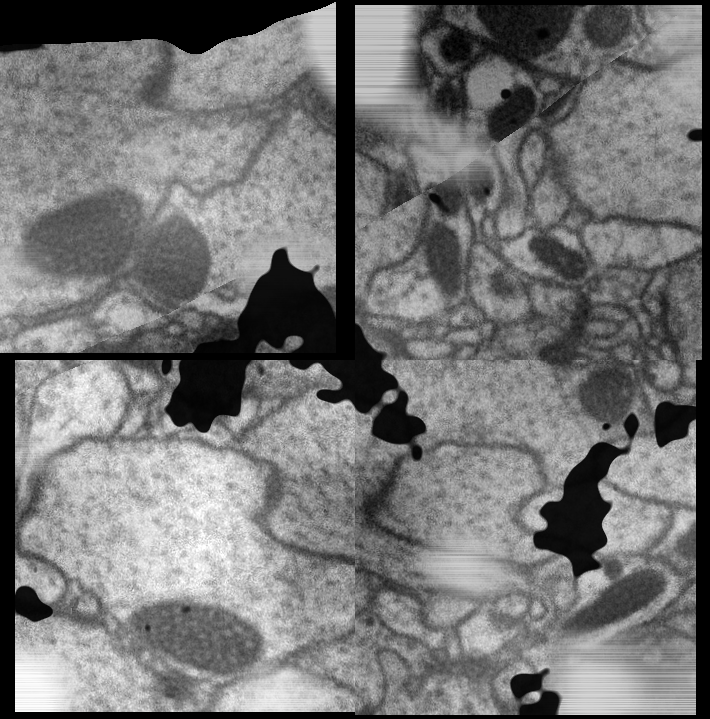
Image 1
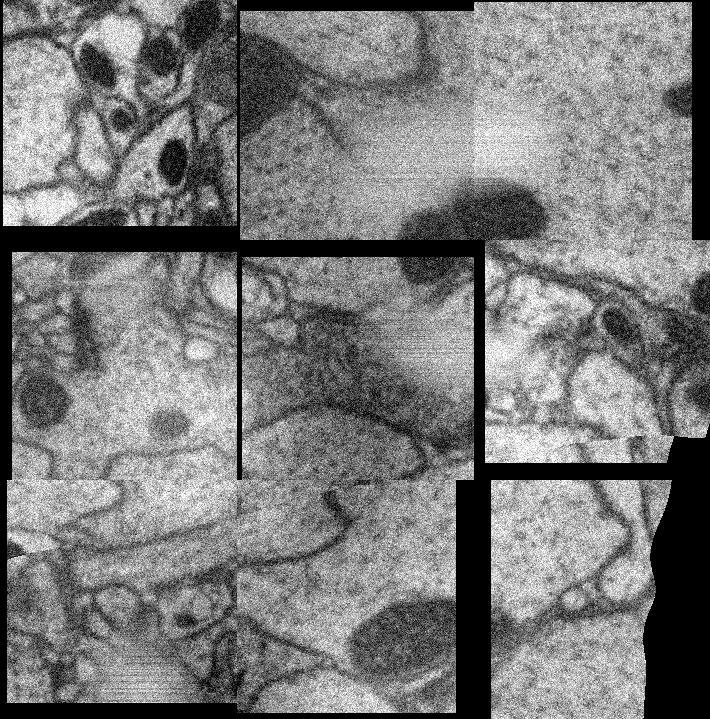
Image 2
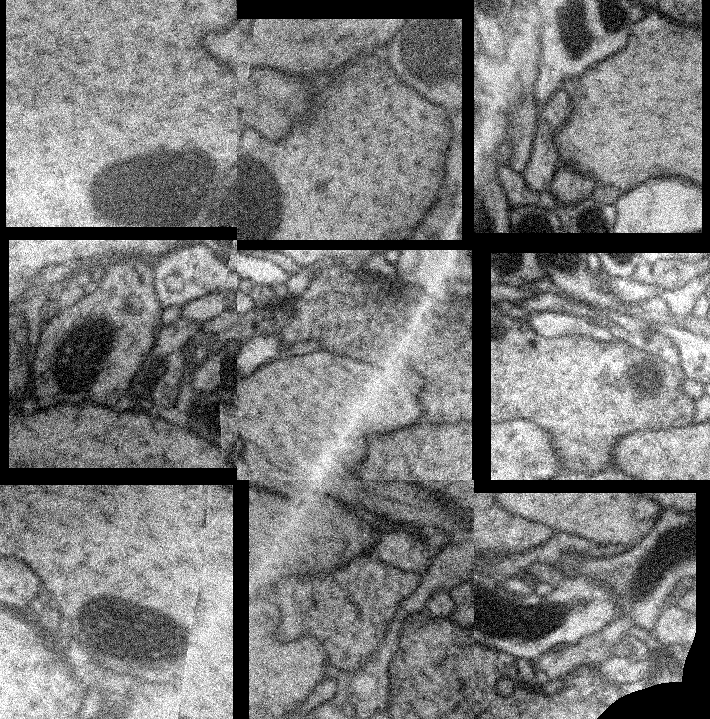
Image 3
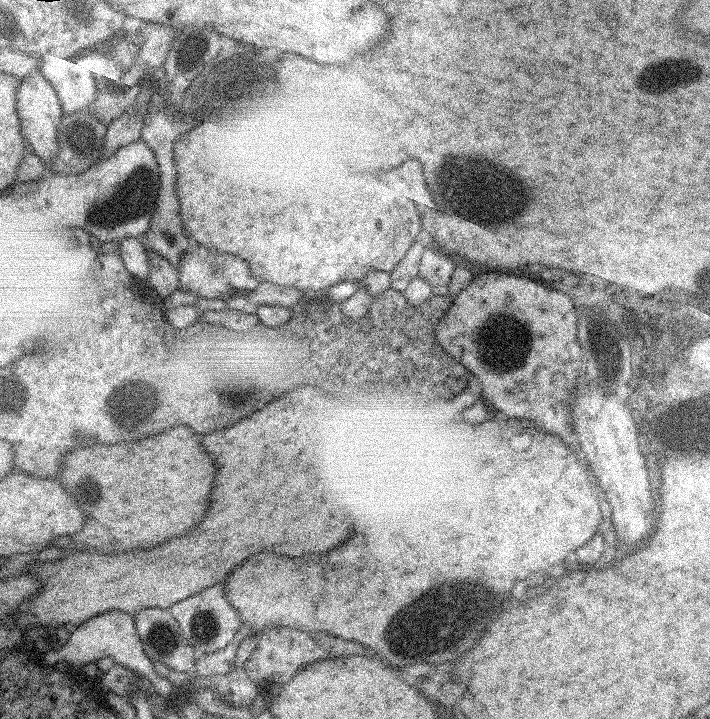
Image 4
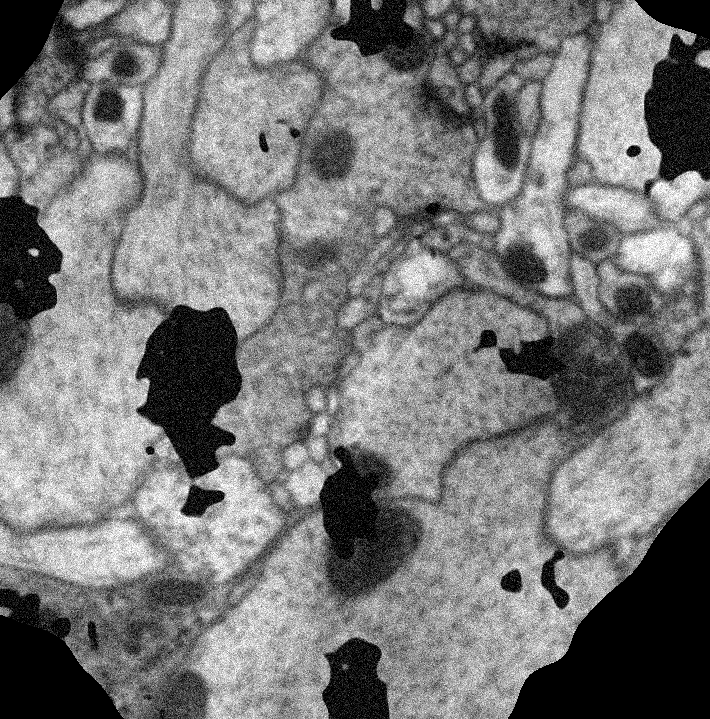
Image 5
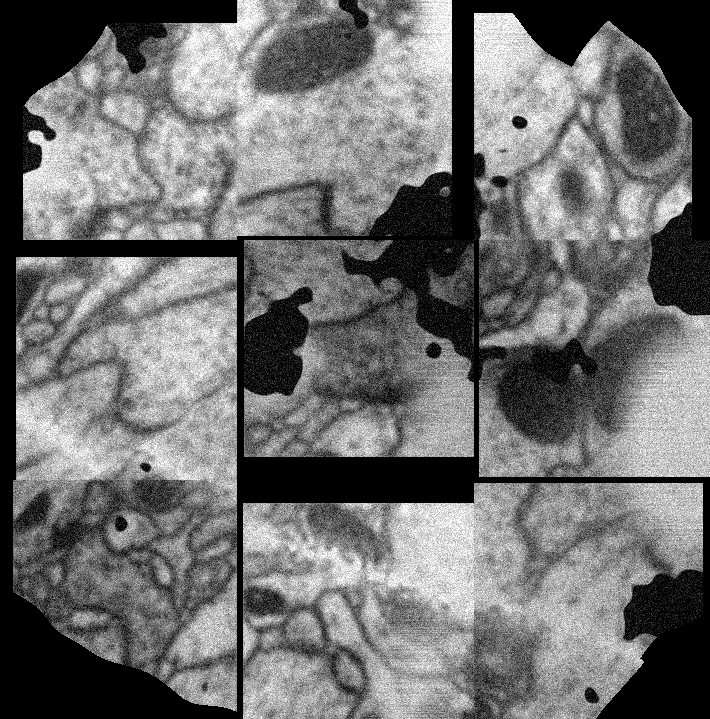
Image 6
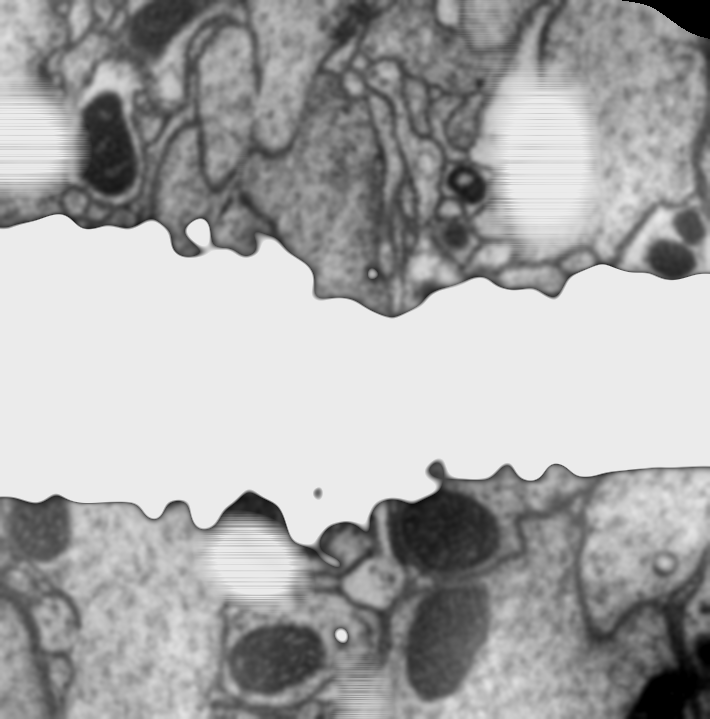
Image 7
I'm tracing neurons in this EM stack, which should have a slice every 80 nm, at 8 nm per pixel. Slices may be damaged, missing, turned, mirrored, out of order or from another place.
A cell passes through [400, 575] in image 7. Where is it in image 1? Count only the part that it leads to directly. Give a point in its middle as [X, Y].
[123, 314]

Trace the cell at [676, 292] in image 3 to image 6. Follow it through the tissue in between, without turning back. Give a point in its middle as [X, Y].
[176, 550]

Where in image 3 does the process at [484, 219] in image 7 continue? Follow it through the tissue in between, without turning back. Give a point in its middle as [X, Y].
[570, 186]

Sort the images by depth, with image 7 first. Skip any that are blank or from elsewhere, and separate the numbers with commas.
7, 3, 6, 1, 2, 5, 4

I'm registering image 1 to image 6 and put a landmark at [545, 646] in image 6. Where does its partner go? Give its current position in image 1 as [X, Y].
[299, 61]

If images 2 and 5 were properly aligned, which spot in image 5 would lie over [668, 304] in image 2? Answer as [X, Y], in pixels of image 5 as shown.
[193, 649]

